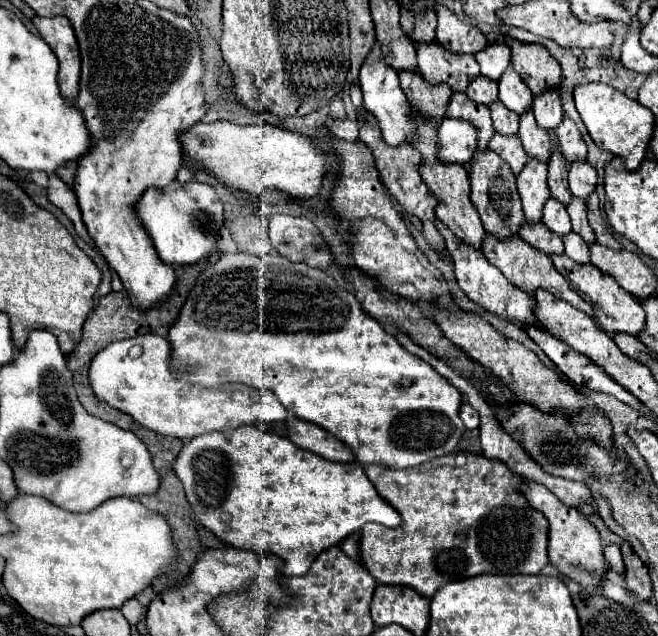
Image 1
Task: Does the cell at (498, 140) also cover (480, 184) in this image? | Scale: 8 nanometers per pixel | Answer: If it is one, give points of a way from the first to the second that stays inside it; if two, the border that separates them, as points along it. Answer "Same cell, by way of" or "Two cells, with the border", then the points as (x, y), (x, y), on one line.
Two cells, with the border (488, 148), (497, 153), (501, 159), (504, 159), (504, 162), (507, 162), (516, 178)

